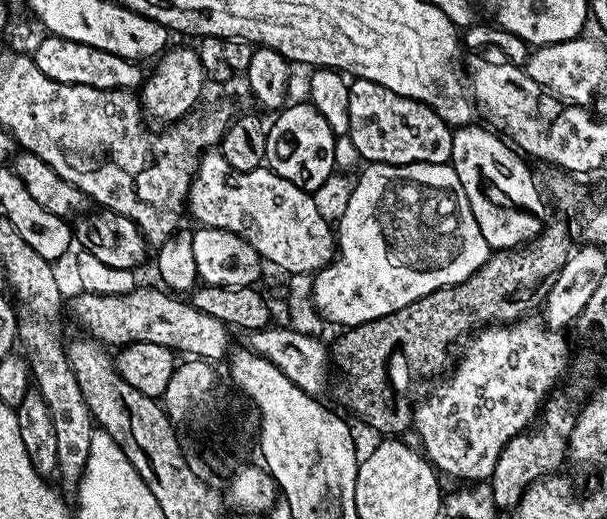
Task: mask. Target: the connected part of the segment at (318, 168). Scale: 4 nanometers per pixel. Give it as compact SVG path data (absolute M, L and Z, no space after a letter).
M310 103L304 105L288 104L274 114L275 122L267 125L267 138L265 139L266 168L272 169L281 179L289 179L293 187L301 187L306 193L318 194L318 189L331 177L331 172L336 172L335 164L335 138L336 135L326 122L325 116L315 109Z

